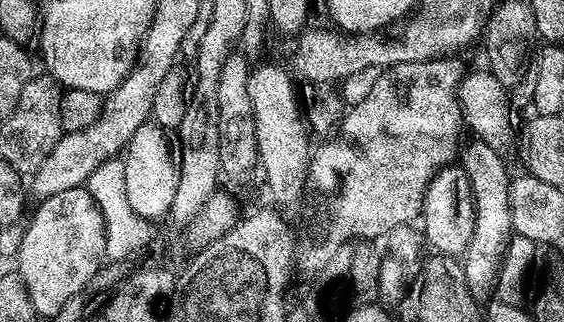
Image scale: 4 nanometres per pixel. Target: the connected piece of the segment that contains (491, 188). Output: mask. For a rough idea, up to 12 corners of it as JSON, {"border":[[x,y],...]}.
{"border":[[478,138],[461,152],[475,203],[461,269],[483,304],[513,237],[511,172]]}

